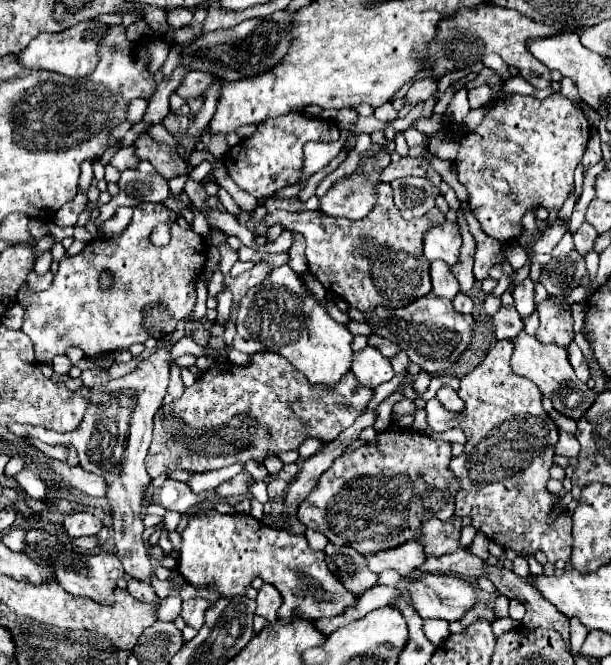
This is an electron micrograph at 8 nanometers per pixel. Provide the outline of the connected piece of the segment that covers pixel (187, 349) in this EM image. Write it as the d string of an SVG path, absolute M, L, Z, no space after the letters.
M184 336L184 338L182 338L182 340L178 340L178 342L172 346L172 350L170 350L170 356L172 356L172 358L182 356L182 354L202 356L202 354L208 354L208 352L206 352L206 348L202 348L202 346L198 346L198 344L194 344L194 340L192 340L192 338Z

